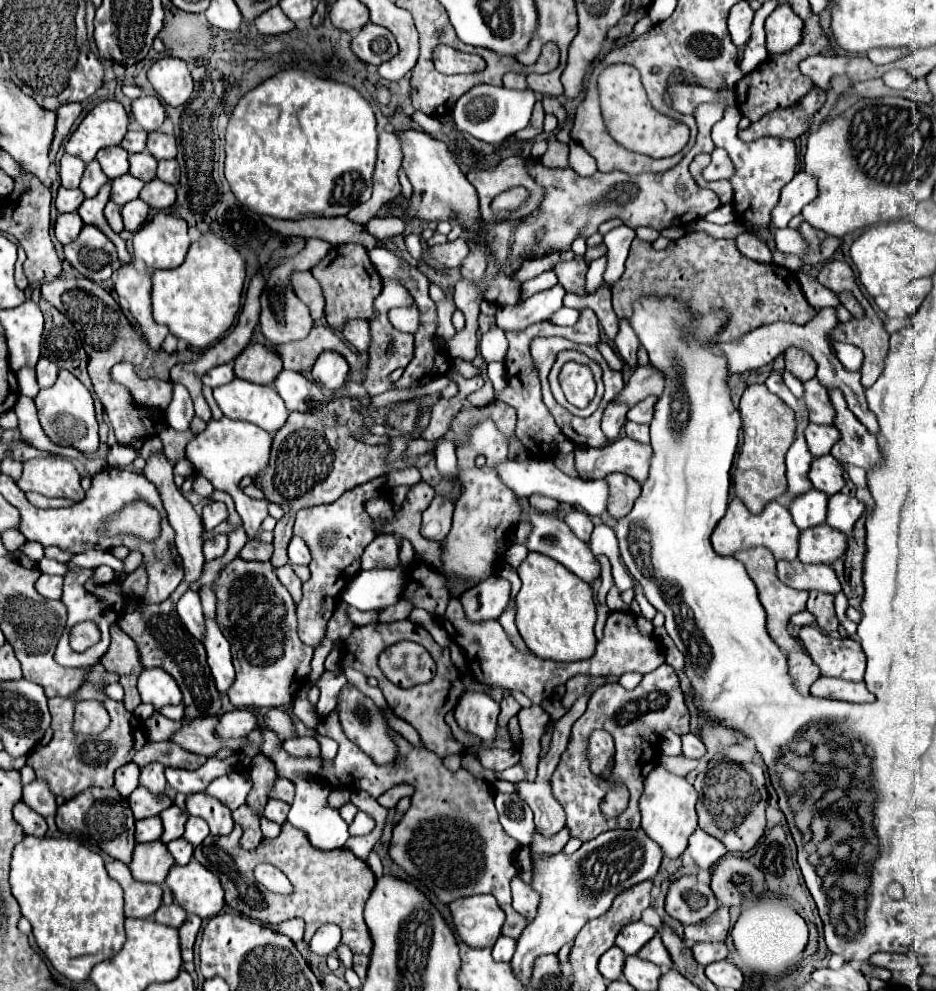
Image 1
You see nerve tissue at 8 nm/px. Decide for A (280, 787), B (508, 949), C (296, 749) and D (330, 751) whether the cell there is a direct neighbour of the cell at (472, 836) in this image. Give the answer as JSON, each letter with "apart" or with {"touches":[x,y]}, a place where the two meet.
{"A":{"touches":[284,777]},"B":{"touches":[509,936]},"C":{"touches":[298,756]},"D":{"touches":[335,742]}}

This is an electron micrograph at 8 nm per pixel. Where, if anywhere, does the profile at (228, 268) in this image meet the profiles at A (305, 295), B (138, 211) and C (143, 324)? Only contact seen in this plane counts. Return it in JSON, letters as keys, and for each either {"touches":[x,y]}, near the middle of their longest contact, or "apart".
{"A":"apart","B":"apart","C":{"touches":[150,307]}}

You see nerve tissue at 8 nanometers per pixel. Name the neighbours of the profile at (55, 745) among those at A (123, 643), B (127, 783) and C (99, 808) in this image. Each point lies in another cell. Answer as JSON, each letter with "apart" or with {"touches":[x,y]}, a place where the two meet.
{"A":{"touches":[126,708]},"B":{"touches":[117,769]},"C":{"touches":[88,788]}}

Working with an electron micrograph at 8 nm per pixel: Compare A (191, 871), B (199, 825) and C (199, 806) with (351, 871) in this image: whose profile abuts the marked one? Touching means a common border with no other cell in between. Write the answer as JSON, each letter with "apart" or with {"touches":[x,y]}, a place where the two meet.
{"A":{"touches":[217,878]},"B":{"touches":[201,841]},"C":{"touches":[223,835]}}

